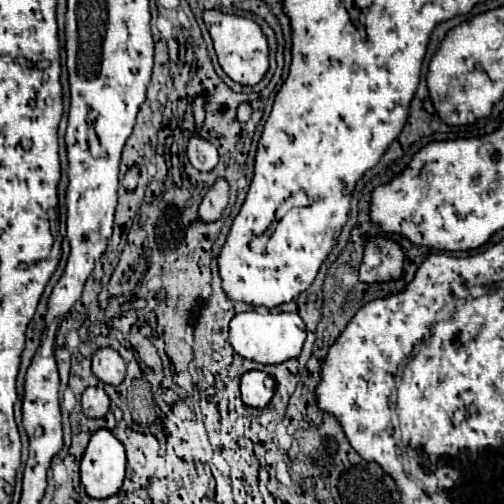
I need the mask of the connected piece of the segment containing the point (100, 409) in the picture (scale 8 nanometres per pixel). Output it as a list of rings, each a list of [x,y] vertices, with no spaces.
[[[91,386],[81,396],[83,414],[87,418],[103,418],[109,412],[109,404],[111,404],[111,400],[101,386]]]

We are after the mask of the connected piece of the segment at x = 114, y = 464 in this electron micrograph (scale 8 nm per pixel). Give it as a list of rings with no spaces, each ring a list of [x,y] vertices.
[[[97,430],[81,458],[81,484],[91,498],[103,500],[121,488],[125,478],[125,448],[109,432]]]

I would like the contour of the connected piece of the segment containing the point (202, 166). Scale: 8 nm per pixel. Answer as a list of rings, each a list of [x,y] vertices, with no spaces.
[[[193,136],[188,141],[187,156],[189,156],[191,164],[201,172],[209,172],[217,164],[217,148],[197,136]]]

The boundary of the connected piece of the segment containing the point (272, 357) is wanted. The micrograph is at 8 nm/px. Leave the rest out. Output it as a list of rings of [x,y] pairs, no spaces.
[[[249,310],[235,314],[229,326],[229,342],[233,350],[259,364],[281,364],[285,360],[297,358],[305,342],[305,322],[297,312],[271,314],[267,310]]]

